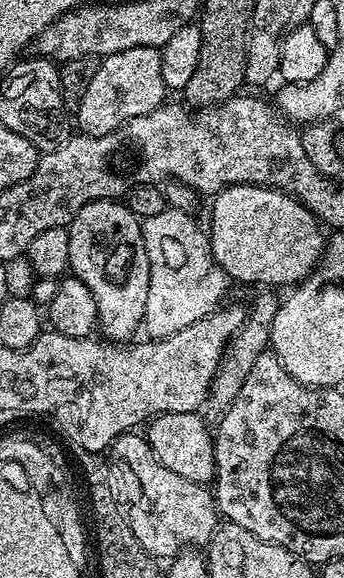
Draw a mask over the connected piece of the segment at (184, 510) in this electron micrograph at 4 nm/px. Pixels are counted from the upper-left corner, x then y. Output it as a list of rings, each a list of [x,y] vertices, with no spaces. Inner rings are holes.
[[[138,432],[115,438],[108,451],[108,461],[113,481],[122,482],[117,495],[128,524],[151,558],[170,560],[187,548],[202,548],[209,543],[220,525],[220,515],[213,493],[203,483],[184,480],[184,476],[164,468]]]

